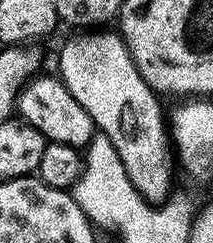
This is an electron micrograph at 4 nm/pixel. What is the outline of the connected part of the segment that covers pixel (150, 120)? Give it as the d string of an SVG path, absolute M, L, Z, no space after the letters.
M105 30L79 33L71 38L61 49L58 74L79 105L91 115L94 126L111 139L136 190L149 204L161 205L173 187L173 171L177 168L171 131L160 103L162 100L143 79L124 38L118 32Z

